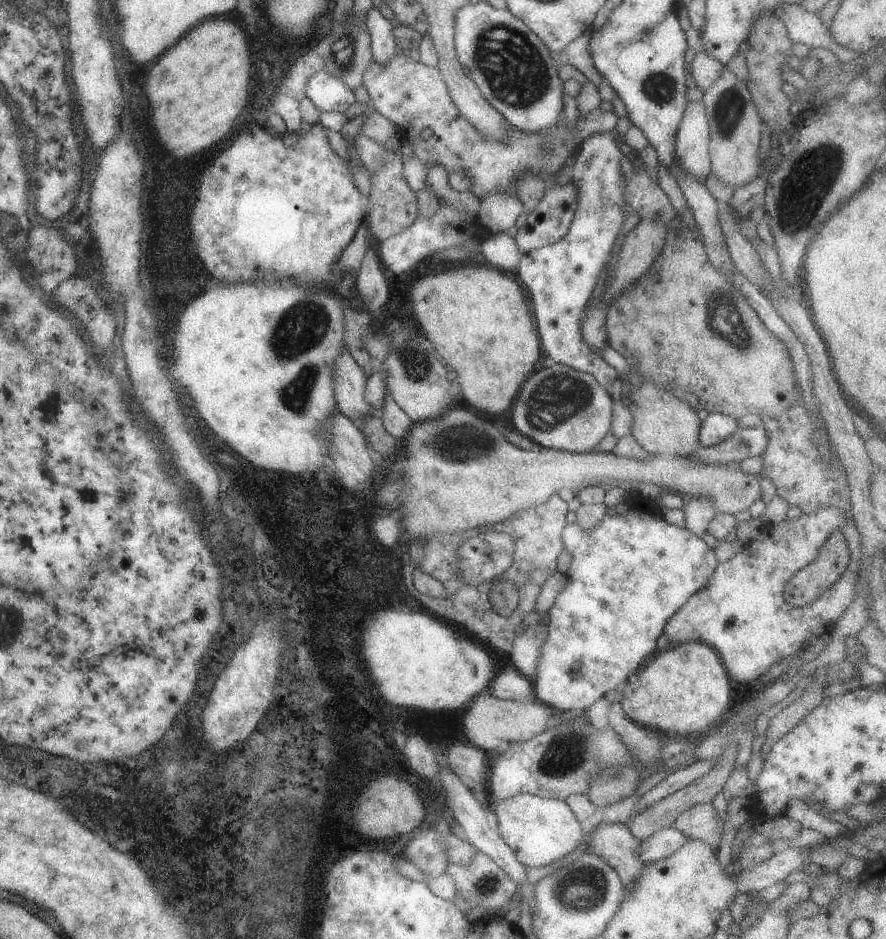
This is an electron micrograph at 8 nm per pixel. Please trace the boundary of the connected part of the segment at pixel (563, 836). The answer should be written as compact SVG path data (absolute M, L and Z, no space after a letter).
M516 794L512 797L495 802L493 810L497 817L496 833L499 838L513 852L515 860L525 868L537 868L546 864L551 864L558 860L562 861L565 854L572 851L582 841L583 835L579 827L579 821L569 809L565 801L559 799L550 799L530 794Z

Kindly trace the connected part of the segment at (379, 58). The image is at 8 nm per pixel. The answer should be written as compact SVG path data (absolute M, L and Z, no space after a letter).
M375 7L365 16L365 25L370 40L371 58L378 65L385 64L395 52L395 41L391 36L392 26Z

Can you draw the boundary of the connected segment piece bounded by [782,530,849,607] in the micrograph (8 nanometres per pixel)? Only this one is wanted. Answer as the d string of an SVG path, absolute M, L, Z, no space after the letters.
M834 530L822 544L816 559L801 567L782 588L783 600L794 607L802 607L815 600L845 570L848 548L842 532Z

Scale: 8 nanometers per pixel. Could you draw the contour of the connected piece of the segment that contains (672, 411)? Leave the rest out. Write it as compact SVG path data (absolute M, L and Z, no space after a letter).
M640 377L640 384L629 393L630 435L649 455L685 457L696 451L700 418L696 410L675 398L671 393L657 388L649 379Z

